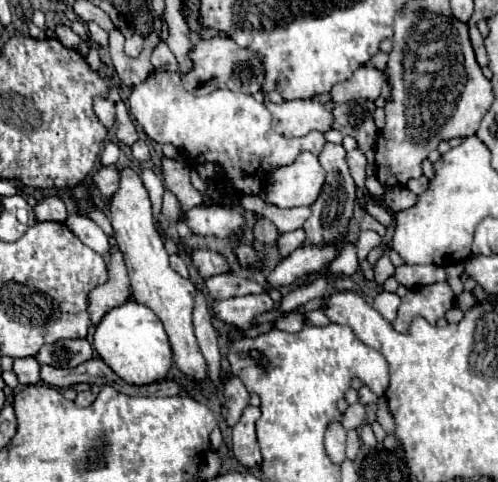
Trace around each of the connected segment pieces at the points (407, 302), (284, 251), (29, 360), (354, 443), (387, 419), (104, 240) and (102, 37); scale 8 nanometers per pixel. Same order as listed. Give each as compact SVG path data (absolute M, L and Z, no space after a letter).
M435 283L435 285L411 289L401 299L401 307L397 311L393 327L397 331L407 331L409 323L419 315L435 325L437 319L445 317L447 305L449 305L449 309L455 305L455 295L451 291L449 283Z
M295 229L295 231L289 231L289 233L281 233L281 239L277 243L277 249L283 257L291 255L297 247L301 247L305 241L305 231L303 229Z
M25 357L25 359L15 359L13 365L15 375L19 377L21 385L37 385L39 379L39 363L35 357Z
M349 429L347 433L347 459L353 461L359 453L359 447L361 447L361 441L359 441L359 429Z
M384 396L380 397L377 402L376 411L377 421L387 431L389 436L394 436L395 422L391 412L388 409L388 405Z
M81 213L77 215L69 215L65 225L85 243L89 245L95 253L99 255L107 255L111 251L111 245L109 245L109 237L103 233L103 229L99 225L95 225L91 219L83 217Z
M95 22L87 23L89 37L93 43L100 47L107 47L109 45L108 33L100 28Z

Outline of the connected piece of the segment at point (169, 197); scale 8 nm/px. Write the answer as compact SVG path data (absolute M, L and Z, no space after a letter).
M165 191L165 195L163 195L163 213L165 213L173 223L177 223L177 221L181 219L179 201L177 201L177 197L175 197L171 191Z

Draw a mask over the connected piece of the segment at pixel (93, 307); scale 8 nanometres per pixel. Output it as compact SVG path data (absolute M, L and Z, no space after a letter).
M121 251L111 255L111 261L109 261L107 269L109 269L107 283L99 285L89 295L89 315L91 315L93 325L97 325L107 311L125 303L131 295L129 277L127 277L127 269L125 269L125 259L123 259Z

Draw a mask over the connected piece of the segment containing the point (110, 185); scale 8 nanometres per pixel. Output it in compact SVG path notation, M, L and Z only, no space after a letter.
M109 165L109 167L101 167L95 175L93 175L93 181L95 185L101 189L101 193L105 197L111 197L117 187L119 187L119 171L115 169L115 165Z

